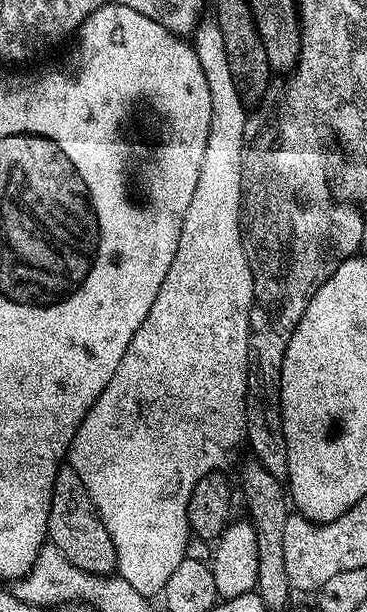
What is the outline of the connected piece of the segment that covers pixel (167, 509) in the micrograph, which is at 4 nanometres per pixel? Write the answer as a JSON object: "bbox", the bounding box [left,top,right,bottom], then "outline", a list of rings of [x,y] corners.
{"bbox":[66,21,254,596],"outline":[[[201,21],[194,36],[198,64],[202,64],[206,84],[210,84],[212,105],[198,188],[194,188],[194,200],[186,208],[186,220],[182,220],[182,236],[178,236],[174,264],[170,264],[166,280],[158,288],[158,296],[154,296],[154,305],[146,320],[142,320],[142,328],[138,328],[134,340],[130,340],[118,372],[110,376],[110,384],[106,384],[102,396],[86,412],[66,455],[67,465],[82,476],[90,500],[100,513],[106,532],[110,532],[119,577],[145,596],[159,595],[174,568],[189,553],[188,501],[194,484],[202,476],[219,471],[228,453],[246,434],[248,329],[254,296],[252,269],[244,251],[242,233],[246,103],[230,72],[226,44],[222,44],[222,32],[216,21]]]}

